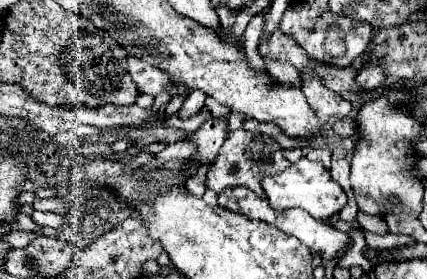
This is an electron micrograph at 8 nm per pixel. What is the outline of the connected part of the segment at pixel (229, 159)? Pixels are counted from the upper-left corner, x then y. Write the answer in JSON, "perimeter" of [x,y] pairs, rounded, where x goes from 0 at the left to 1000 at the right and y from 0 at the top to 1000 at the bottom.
{"perimeter":[[[576,466],[539,473],[511,545],[506,581],[487,609],[482,667],[496,674],[506,695],[520,688],[525,674],[539,674],[539,667],[576,667],[576,674],[595,681],[600,695],[614,695],[614,667],[609,667],[614,638],[646,624],[656,609],[670,609],[679,595],[679,581],[660,559],[656,516],[646,516],[651,538],[632,538],[632,530],[637,530],[637,495],[623,495],[614,480],[590,480]]]}

